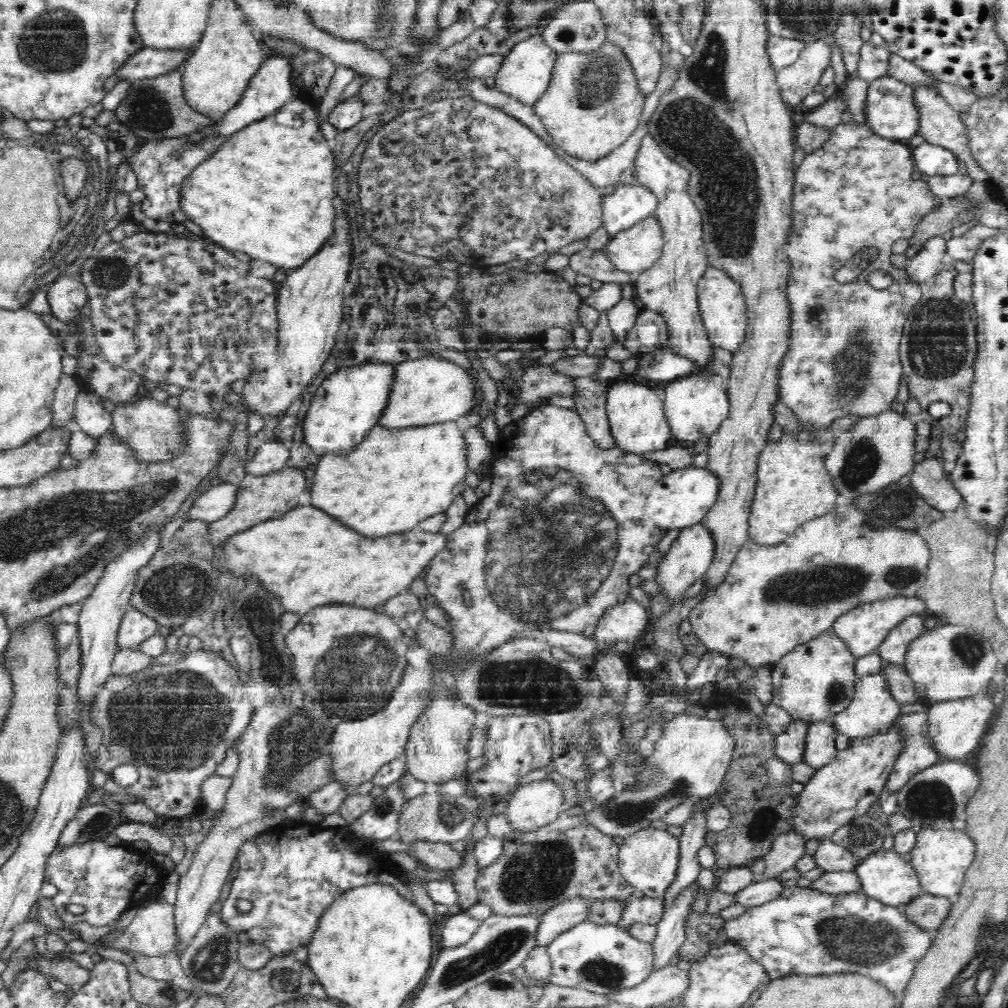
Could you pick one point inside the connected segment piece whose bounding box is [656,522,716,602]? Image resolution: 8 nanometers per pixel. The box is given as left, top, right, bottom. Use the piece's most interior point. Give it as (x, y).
(691, 554)

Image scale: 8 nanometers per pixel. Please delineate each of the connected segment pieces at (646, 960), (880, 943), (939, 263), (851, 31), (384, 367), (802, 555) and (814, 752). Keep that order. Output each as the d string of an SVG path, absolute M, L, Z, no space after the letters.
M589 917L574 924L560 932L556 938L552 938L547 944L547 949L551 958L551 972L548 982L558 986L569 986L570 988L583 988L588 992L596 994L611 995L623 990L634 988L643 983L655 968L655 948L652 942L644 942L632 936L627 927L617 924L596 924Z
M790 884L782 896L747 908L743 915L729 920L725 931L730 940L739 942L753 961L764 969L768 982L789 976L828 976L828 974L864 974L874 982L882 984L894 996L904 994L908 980L916 966L935 939L936 930L922 928L909 919L900 906L884 904L868 896L864 890L857 892L826 893L818 889L799 888Z
M944 234L930 236L924 242L924 246L920 248L920 252L912 259L907 260L905 269L915 282L922 282L927 285L940 268L945 265L948 236Z
M848 8L840 20L839 27L832 37L842 49L843 61L848 75L856 75L862 47L866 44L860 37L861 16L855 17Z
M368 361L338 368L319 380L303 421L306 444L318 454L342 453L360 444L372 428L379 424L384 411L390 406L396 367L391 362Z
M854 504L838 505L832 512L801 524L786 540L776 545L760 544L752 538L748 538L740 547L732 564L730 564L726 576L718 584L708 585L704 600L693 606L687 619L692 627L692 634L698 638L700 645L706 646L710 652L727 657L743 656L743 659L750 667L770 667L777 662L778 658L782 658L786 653L794 650L796 646L809 642L822 632L832 629L833 624L840 619L840 616L856 606L874 600L881 600L882 598L890 598L890 596L914 596L914 594L917 594L927 581L929 562L932 556L931 548L928 548L928 542L916 532L904 532L900 528L870 528L870 526L864 526L862 522L864 522L864 513L854 507Z
M824 720L809 725L806 754L803 761L820 768L837 756L836 736L838 732L832 720Z

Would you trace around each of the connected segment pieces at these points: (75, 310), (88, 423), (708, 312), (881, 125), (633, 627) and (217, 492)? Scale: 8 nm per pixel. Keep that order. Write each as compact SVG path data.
M81 273L77 274L77 278L58 276L49 288L47 299L53 316L71 324L89 300Z
M88 390L81 391L76 397L73 410L77 429L93 437L103 437L113 431L113 413L104 408L101 400Z
M709 267L697 284L698 306L705 326L708 341L713 346L732 351L742 340L746 332L746 297L738 280L725 271Z
M888 76L870 82L867 92L868 127L884 139L908 143L920 132L921 112L916 104L915 88Z
M633 599L626 600L608 610L596 628L594 638L602 646L618 641L633 643L642 637L650 622L650 614L642 604Z
M216 481L210 488L198 495L188 510L188 518L205 523L222 518L236 500L237 486L228 482Z

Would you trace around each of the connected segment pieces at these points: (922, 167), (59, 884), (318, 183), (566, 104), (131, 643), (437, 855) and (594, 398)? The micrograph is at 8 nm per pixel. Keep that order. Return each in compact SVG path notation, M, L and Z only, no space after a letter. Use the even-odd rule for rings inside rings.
M923 143L912 149L915 167L928 176L950 176L960 173L960 162L955 153L939 145Z
M99 838L80 840L76 844L61 844L52 850L48 862L44 866L45 883L53 884L58 894L53 896L56 916L63 924L78 924L87 922L96 928L114 924L126 910L137 906L148 899L148 896L159 894L166 884L166 870L162 863L142 858L138 850L108 846ZM68 904L80 904L84 908L82 914L72 914L65 911Z
M292 98L274 114L265 116L264 119L248 125L244 130L234 133L232 140L220 152L216 152L216 156L212 156L200 168L192 171L187 176L182 188L181 207L189 218L204 230L204 236L210 242L213 241L225 249L232 250L234 248L234 250L242 250L242 252L248 254L252 259L268 262L278 269L282 268L290 272L296 270L296 268L300 268L300 266L304 266L308 260L312 259L312 256L320 254L320 249L324 248L324 245L335 235L334 220L338 216L338 211L334 208L334 200L338 200L336 198L338 194L336 194L336 188L334 188L334 184L337 186L336 169L337 158L335 158L330 142L322 134L317 108L308 103L304 103L298 98Z
M606 41L597 51L588 54L559 53L549 87L533 107L557 151L575 160L598 162L612 156L612 152L616 152L639 128L645 96L636 87L636 75L626 55Z
M130 607L120 623L117 637L118 650L139 648L158 632L159 625L142 611Z
M412 840L412 852L410 855L416 857L428 867L428 870L459 869L464 864L464 851L454 850L449 843L432 842L431 840Z
M570 376L575 410L585 422L588 434L602 447L612 448L615 438L607 413L608 384L590 376Z

